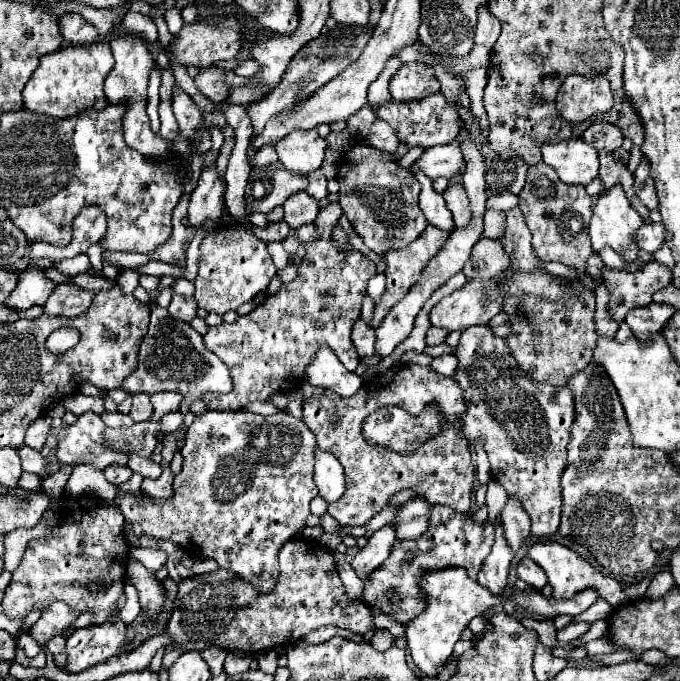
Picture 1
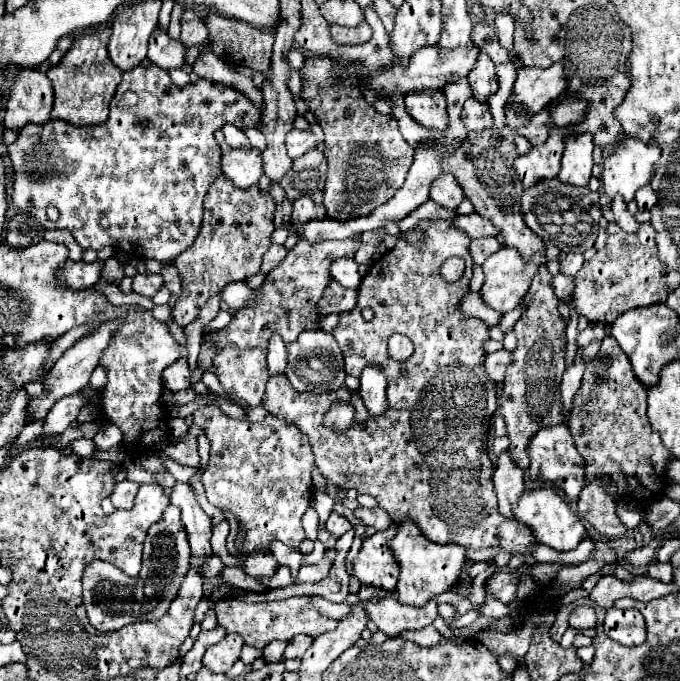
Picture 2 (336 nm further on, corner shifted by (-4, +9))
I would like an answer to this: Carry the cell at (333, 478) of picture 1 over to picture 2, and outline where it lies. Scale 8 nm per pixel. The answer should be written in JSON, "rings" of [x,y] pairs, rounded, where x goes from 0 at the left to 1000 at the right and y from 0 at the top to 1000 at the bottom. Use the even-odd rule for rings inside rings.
{"rings":[[[488,752],[485,755],[485,761],[479,764],[479,778],[491,787],[491,790],[500,790],[506,781],[512,781],[515,775],[518,775],[518,769],[506,761],[506,758],[500,758],[500,755],[494,755],[494,752]]]}

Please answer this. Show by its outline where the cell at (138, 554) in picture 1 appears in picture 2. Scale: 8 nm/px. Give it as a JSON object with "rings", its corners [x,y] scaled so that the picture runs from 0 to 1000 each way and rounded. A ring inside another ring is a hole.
{"rings":[[[312,814],[312,816],[306,816],[303,819],[306,825],[300,828],[300,840],[303,840],[303,849],[318,849],[321,843],[326,843],[326,837],[329,837],[329,825],[324,822],[324,816],[318,816],[318,814]]]}

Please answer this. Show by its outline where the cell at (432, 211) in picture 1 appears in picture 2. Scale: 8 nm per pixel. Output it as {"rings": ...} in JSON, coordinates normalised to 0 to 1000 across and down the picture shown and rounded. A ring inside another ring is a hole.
{"rings":[[[694,311],[688,317],[671,317],[665,323],[665,329],[685,341],[691,349],[709,349],[709,347],[732,347],[732,338],[724,332],[724,326],[718,326],[715,320],[709,320],[706,314]]]}

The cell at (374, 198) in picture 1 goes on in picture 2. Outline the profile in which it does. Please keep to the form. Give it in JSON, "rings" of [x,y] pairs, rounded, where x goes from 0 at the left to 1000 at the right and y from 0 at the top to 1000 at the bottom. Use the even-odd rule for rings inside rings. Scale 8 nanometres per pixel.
{"rings":[[[468,82],[468,85],[450,85],[447,100],[441,103],[447,123],[444,123],[444,147],[450,150],[453,162],[468,173],[468,182],[476,191],[476,226],[482,232],[482,253],[479,253],[479,273],[476,273],[476,297],[474,302],[479,305],[479,314],[491,323],[512,323],[518,317],[538,317],[559,300],[571,297],[576,285],[594,270],[594,261],[600,256],[600,247],[606,241],[609,217],[600,217],[600,209],[591,203],[582,173],[579,170],[565,170],[541,153],[518,123],[494,123],[482,106],[488,106],[488,88],[482,82]]]}

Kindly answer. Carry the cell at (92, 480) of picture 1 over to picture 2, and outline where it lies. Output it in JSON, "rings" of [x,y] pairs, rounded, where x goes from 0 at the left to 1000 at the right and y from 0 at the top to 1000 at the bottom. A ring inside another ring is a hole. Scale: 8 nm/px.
{"rings":[[[297,596],[285,608],[285,623],[303,631],[303,643],[309,646],[309,678],[297,693],[297,711],[303,720],[303,731],[318,746],[335,746],[362,775],[362,796],[356,799],[356,811],[371,816],[379,805],[394,805],[397,796],[412,793],[426,805],[438,805],[447,793],[444,755],[453,749],[459,734],[459,690],[462,667],[453,649],[453,640],[441,637],[435,626],[426,626],[415,617],[391,614],[385,620],[344,617],[335,614],[321,596]]]}

